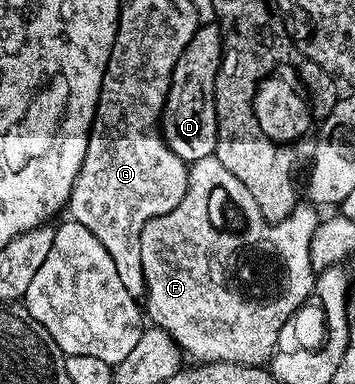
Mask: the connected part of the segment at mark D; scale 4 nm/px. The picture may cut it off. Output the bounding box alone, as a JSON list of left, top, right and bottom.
[160,22,221,162]

